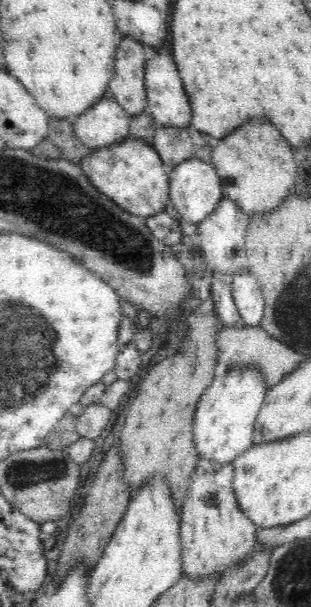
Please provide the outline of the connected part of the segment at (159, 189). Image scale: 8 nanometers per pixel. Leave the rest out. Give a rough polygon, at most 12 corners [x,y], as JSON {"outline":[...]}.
{"outline":[[127,138],[80,166],[117,206],[147,218],[169,204],[170,169]]}

